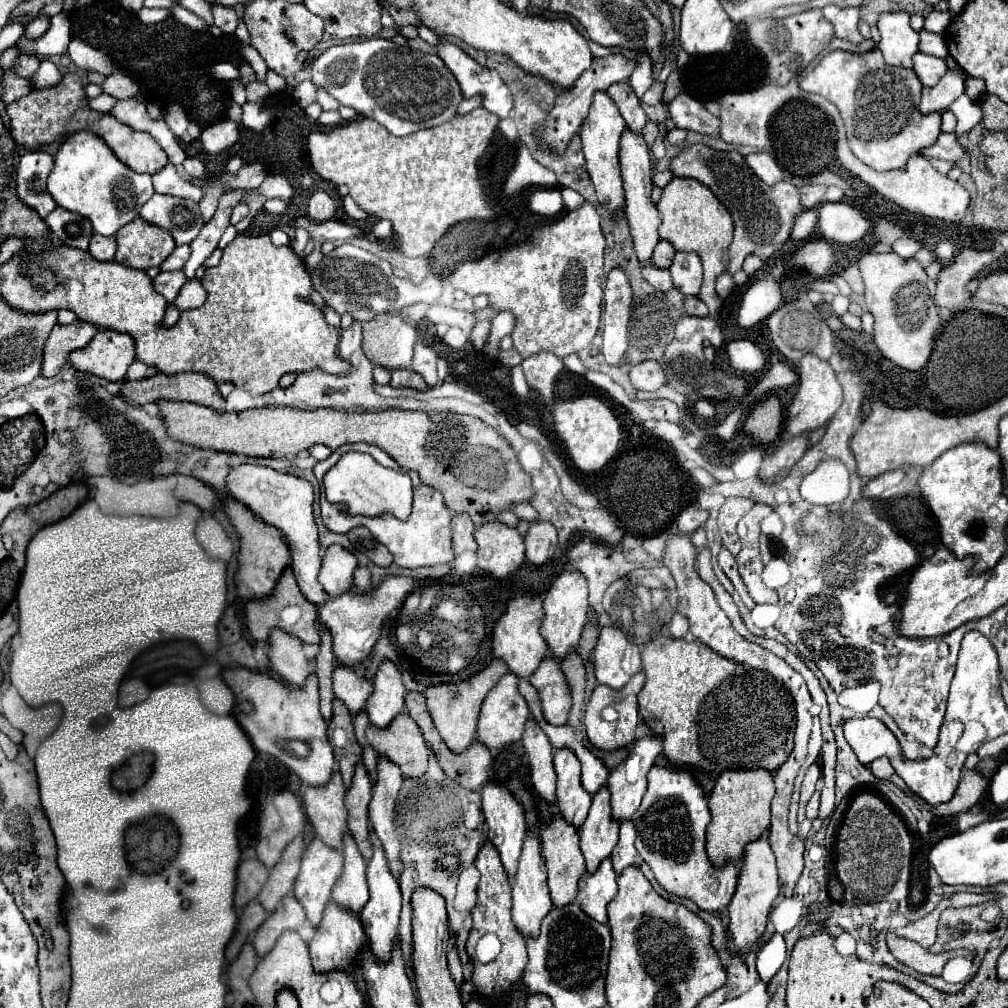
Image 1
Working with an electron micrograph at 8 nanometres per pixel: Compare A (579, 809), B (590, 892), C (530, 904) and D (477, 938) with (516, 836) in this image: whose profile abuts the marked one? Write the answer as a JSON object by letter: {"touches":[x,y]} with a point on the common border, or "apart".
{"A":"apart","B":"apart","C":{"touches":[520,852]},"D":{"touches":[499,858]}}

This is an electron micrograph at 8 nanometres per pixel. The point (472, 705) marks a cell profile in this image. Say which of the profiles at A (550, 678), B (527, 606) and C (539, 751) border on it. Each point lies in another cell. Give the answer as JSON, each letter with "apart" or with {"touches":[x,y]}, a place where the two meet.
{"A":"apart","B":{"touches":[505,663]},"C":"apart"}

